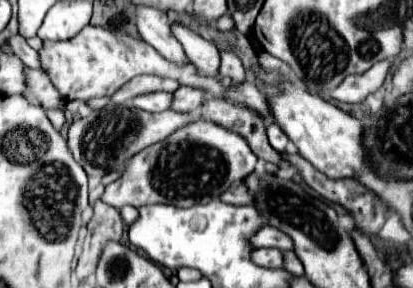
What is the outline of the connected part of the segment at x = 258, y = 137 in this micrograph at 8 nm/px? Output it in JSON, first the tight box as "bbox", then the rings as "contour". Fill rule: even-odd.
{"bbox":[202,98,292,168],"contour":[[[206,98],[202,104],[202,118],[242,134],[258,158],[272,162],[278,168],[292,168],[292,164],[284,162],[284,156],[270,146],[266,135],[266,120],[260,112],[254,112],[248,106],[232,104],[224,98]]]}

